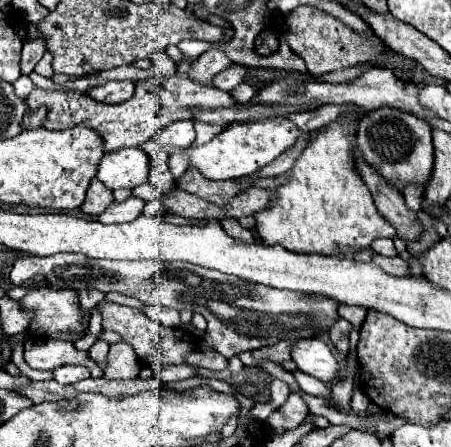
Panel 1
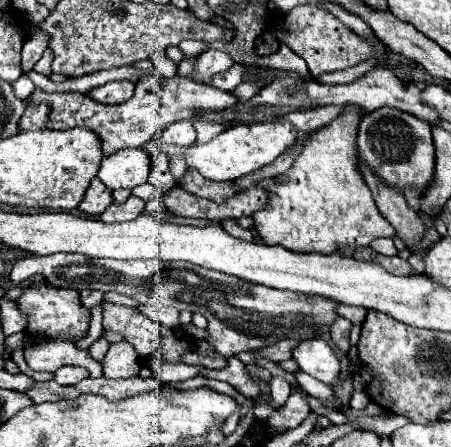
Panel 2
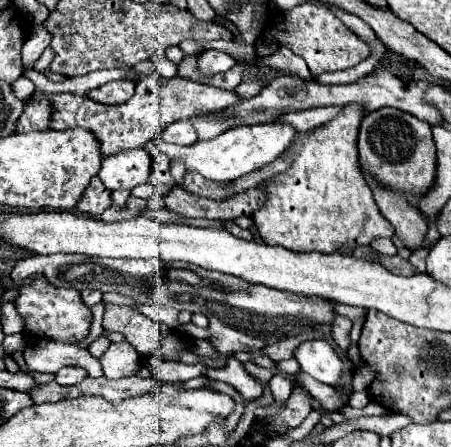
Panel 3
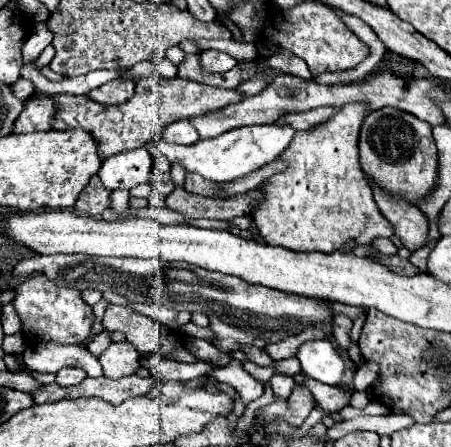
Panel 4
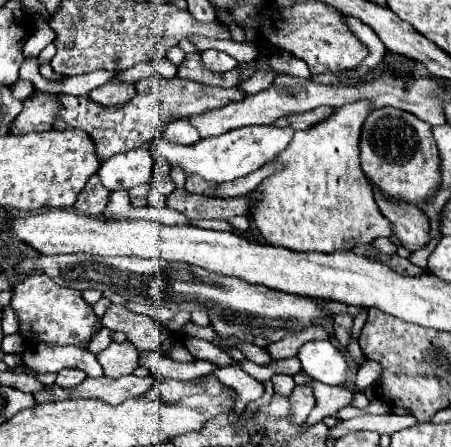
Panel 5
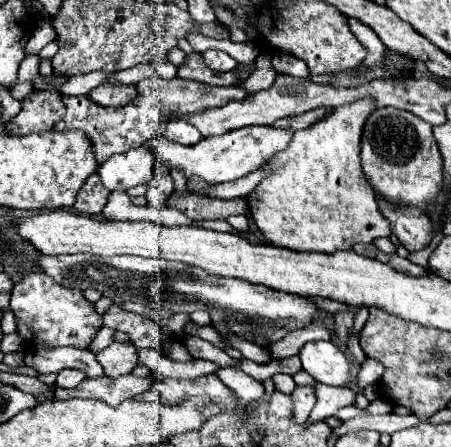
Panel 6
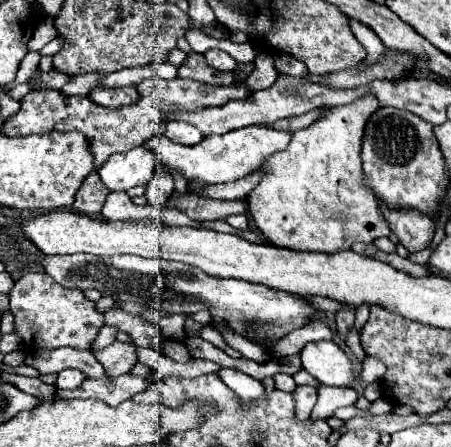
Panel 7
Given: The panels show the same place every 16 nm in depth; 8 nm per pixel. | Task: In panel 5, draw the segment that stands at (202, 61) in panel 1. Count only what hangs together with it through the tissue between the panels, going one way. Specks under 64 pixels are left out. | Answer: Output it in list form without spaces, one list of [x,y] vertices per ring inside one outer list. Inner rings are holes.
[[[218,50],[204,52],[202,60],[204,60],[204,66],[212,72],[228,72],[238,66],[238,62],[232,56],[228,56],[226,52],[218,52]]]

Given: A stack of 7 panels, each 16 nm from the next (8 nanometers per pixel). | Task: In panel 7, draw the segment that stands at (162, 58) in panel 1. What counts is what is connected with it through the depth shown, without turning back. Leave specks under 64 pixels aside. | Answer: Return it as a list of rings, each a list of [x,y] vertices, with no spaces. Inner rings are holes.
[[[154,62],[154,68],[160,78],[166,78],[166,80],[176,78],[176,66],[172,66],[170,62]]]

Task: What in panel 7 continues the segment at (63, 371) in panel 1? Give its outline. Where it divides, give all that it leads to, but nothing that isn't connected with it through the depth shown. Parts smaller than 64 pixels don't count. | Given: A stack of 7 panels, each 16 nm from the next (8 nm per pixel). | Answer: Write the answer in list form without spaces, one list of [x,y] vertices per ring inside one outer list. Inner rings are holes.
[[[64,370],[62,372],[62,390],[74,390],[84,382],[84,374],[80,370]]]

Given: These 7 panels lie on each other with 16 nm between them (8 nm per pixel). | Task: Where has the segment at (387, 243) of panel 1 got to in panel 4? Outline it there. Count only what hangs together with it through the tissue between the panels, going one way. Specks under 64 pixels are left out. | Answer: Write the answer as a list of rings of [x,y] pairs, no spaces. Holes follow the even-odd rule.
[[[377,238],[372,242],[372,246],[382,254],[388,256],[397,254],[398,248],[389,238]]]

